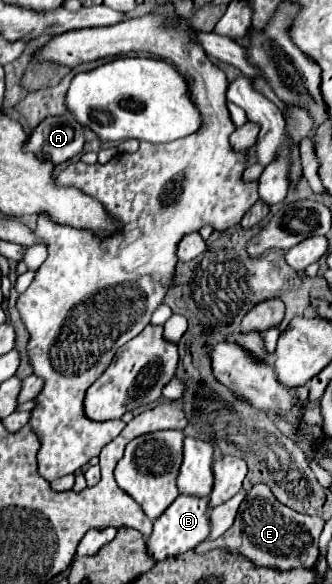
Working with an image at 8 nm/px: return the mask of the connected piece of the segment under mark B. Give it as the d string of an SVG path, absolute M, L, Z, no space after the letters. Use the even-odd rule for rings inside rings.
M179 495L173 501L173 505L167 509L167 513L163 513L163 517L157 517L153 521L153 533L145 541L149 557L159 563L163 559L169 559L169 557L181 555L189 549L195 549L201 541L205 541L207 535L209 535L209 507L207 507L207 501L209 501L207 497L199 499L199 497Z

